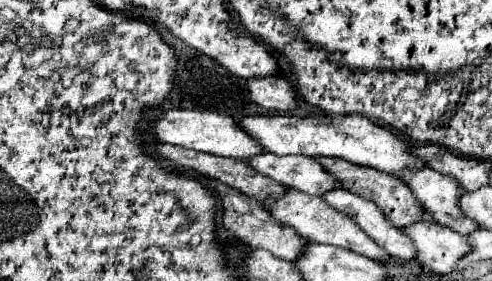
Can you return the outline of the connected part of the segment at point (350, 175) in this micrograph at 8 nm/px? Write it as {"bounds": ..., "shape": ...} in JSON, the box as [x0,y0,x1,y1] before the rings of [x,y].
{"bounds":[314,157,424,227],"shape":[[[314,157],[314,159],[340,183],[340,187],[344,187],[350,193],[356,193],[360,197],[374,201],[378,205],[378,209],[384,213],[384,217],[394,227],[406,227],[406,225],[412,225],[412,223],[424,219],[422,205],[414,199],[412,191],[396,175],[374,171],[370,167],[362,167],[362,165],[356,165],[356,163],[350,163],[344,159],[334,159],[334,157]]]}

